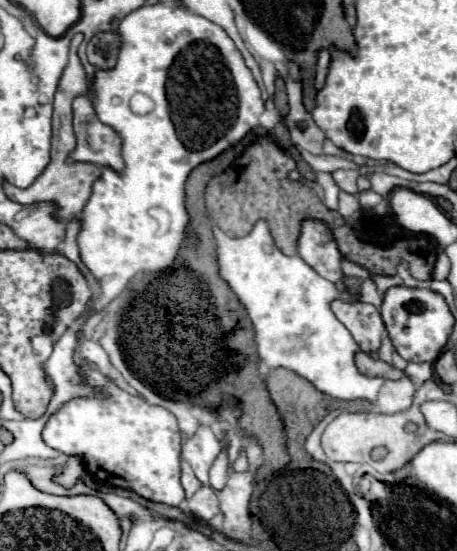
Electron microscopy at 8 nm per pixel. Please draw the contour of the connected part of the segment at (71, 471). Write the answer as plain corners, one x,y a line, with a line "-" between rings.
72,456
72,458
68,460
68,464
62,468
62,474
56,478
56,482
60,482
60,484
64,484
64,486
70,488
84,472
86,472
86,470
84,470
84,466
82,466
82,460
80,460
78,456

